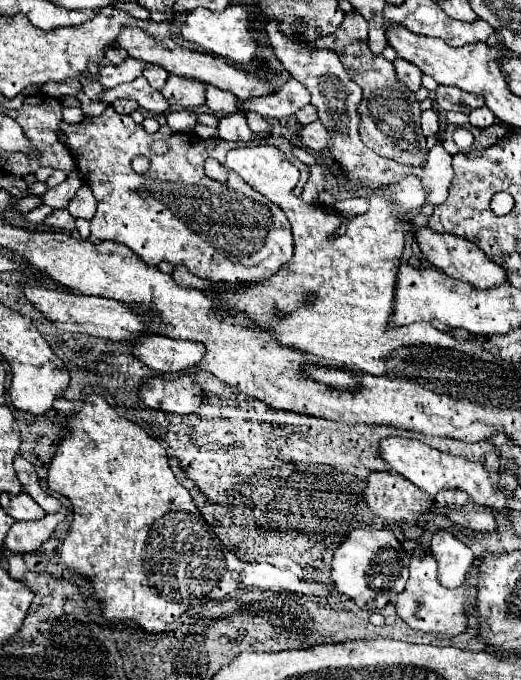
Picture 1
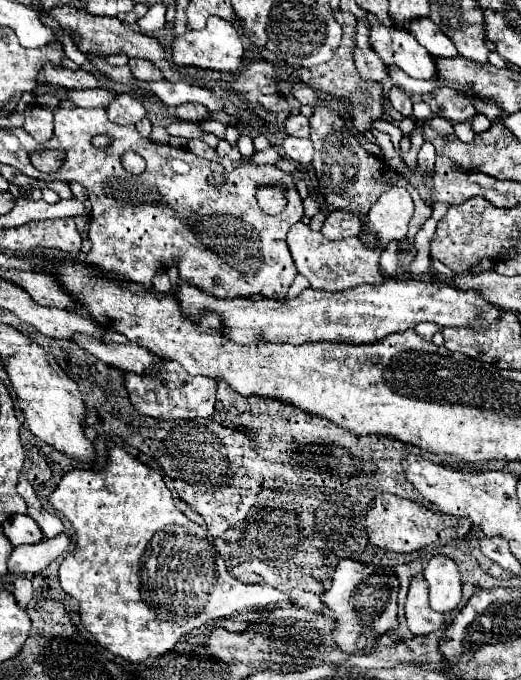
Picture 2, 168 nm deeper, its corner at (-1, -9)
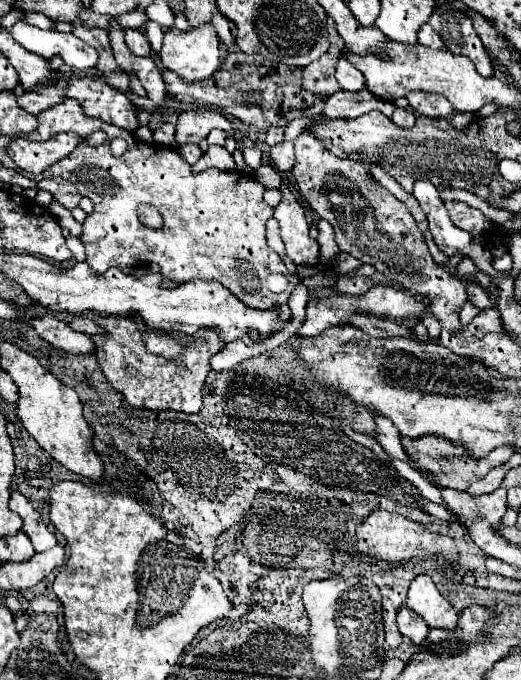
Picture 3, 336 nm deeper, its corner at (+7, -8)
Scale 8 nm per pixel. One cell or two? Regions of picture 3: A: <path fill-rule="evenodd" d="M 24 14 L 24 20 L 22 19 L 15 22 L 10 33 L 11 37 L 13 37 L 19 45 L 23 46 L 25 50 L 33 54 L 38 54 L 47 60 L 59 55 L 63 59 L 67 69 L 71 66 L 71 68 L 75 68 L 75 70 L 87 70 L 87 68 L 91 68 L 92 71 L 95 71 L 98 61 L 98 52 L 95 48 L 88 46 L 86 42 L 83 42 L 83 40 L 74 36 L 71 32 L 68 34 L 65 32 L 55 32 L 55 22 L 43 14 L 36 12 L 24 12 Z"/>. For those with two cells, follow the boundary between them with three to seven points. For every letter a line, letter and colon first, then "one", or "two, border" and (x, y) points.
A: two, border (23, 21), (37, 27), (53, 30)

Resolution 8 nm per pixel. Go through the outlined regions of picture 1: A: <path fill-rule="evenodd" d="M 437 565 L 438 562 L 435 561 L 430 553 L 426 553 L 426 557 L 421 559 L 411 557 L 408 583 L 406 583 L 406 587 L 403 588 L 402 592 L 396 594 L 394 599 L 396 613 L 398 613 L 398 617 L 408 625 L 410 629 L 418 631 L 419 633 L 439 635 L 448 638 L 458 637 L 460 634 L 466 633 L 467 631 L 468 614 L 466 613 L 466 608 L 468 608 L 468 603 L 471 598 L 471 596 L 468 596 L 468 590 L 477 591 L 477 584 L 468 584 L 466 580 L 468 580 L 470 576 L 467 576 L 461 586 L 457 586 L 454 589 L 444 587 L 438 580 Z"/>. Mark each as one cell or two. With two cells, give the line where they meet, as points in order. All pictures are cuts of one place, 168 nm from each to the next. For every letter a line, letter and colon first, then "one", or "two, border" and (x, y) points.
A: one

